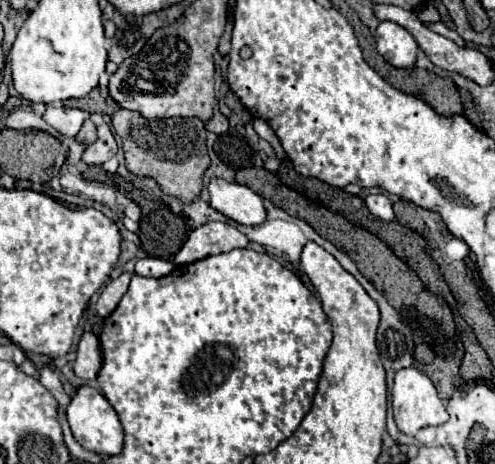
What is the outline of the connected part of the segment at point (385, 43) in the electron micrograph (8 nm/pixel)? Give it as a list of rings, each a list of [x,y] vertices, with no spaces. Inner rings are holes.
[[[381,22],[375,34],[377,52],[395,68],[413,68],[417,56],[417,42],[415,38],[393,22]]]

